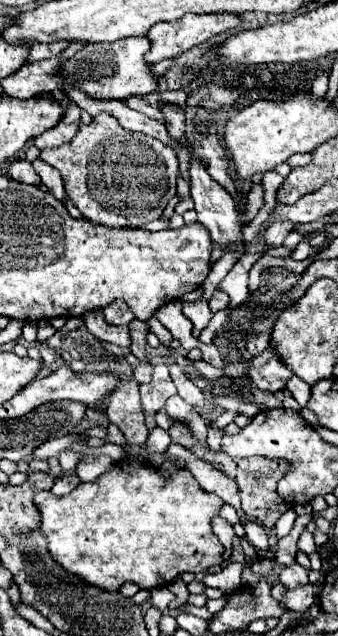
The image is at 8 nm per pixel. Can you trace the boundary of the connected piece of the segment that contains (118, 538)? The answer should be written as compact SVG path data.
M128 455L126 461L114 463L114 467L102 473L96 481L80 483L72 493L56 497L50 491L40 491L34 503L42 515L42 531L48 539L50 555L70 573L84 577L88 583L118 591L122 583L132 581L140 589L156 589L172 583L180 573L190 571L194 575L222 563L224 547L212 533L212 517L216 517L224 501L206 493L188 469L172 471L168 479L160 475L160 469L140 455Z

